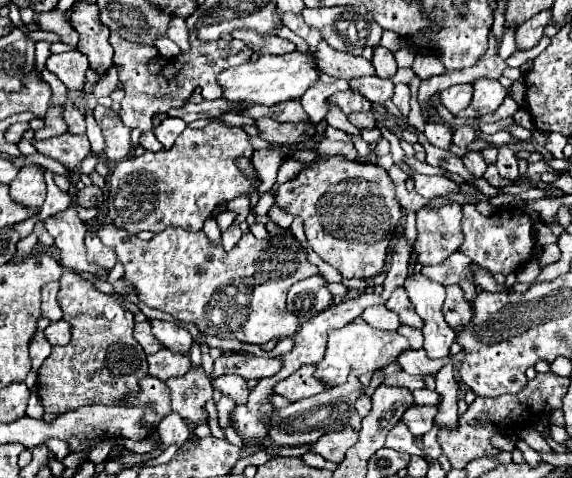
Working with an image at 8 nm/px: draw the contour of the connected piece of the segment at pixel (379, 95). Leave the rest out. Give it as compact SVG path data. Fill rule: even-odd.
M376 75L364 77L360 81L352 81L350 85L358 93L362 93L366 99L376 101L376 103L384 103L384 101L392 99L392 95L394 95L394 83L390 79L378 79Z

